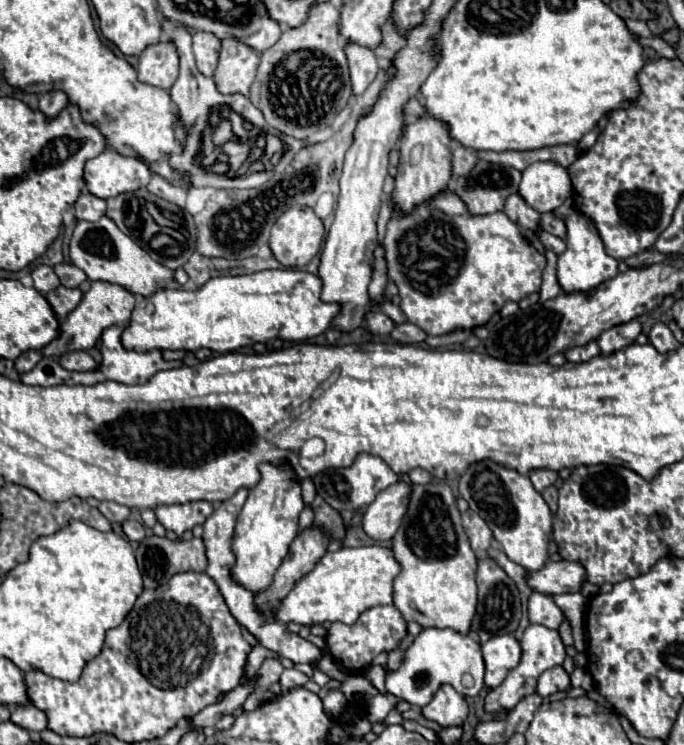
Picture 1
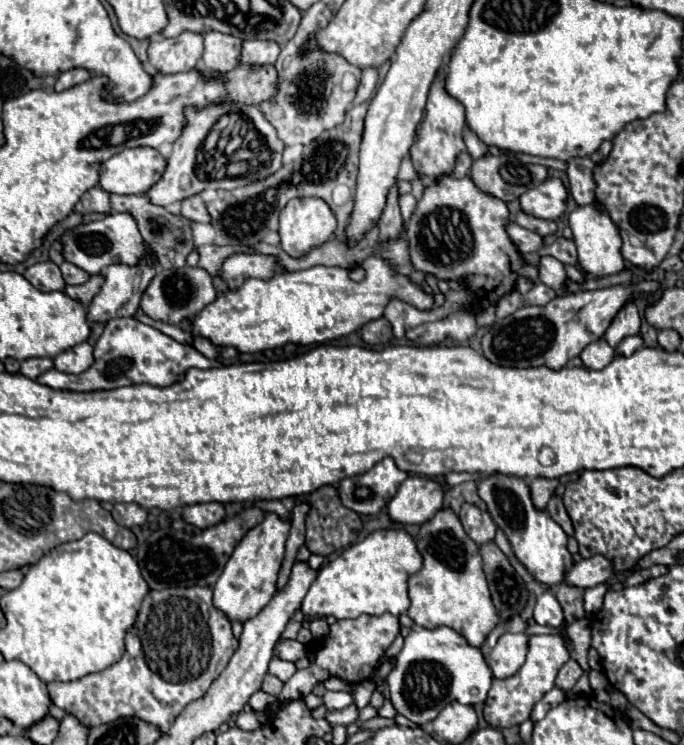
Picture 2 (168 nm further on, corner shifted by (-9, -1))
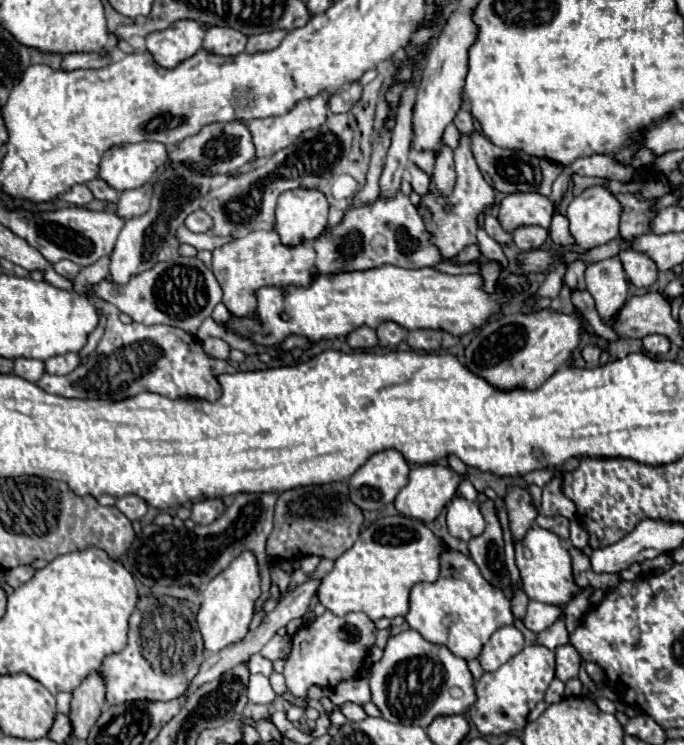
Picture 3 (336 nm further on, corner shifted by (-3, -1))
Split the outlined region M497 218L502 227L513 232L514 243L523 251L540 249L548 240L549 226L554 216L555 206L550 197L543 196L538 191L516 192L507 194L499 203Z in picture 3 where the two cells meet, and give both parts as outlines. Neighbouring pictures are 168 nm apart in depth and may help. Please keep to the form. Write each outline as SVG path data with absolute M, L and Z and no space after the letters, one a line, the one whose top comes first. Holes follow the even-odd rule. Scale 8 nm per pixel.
M538 191L507 194L499 203L497 218L502 227L513 232L519 226L542 226L549 229L555 206L550 197Z
M535 225L519 226L513 231L514 243L523 251L540 249L549 236L549 229Z

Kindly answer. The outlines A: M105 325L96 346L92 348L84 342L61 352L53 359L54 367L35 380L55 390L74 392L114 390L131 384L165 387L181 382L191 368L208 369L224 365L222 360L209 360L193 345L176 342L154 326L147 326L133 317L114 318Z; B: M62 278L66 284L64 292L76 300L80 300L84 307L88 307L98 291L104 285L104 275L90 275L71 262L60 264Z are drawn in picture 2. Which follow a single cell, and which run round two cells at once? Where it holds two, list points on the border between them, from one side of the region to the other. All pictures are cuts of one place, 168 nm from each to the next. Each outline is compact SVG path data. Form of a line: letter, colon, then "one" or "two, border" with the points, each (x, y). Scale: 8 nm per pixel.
A: two, border (93, 348), (92, 363), (83, 371), (74, 374), (60, 371), (55, 367), (53, 368)
B: two, border (90, 275), (82, 283), (66, 285)

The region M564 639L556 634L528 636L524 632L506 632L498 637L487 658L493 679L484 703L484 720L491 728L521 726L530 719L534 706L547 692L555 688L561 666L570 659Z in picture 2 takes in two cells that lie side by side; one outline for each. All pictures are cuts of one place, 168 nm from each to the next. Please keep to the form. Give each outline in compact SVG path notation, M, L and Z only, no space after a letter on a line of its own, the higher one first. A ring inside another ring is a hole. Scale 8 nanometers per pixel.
M506 632L498 637L496 645L487 658L493 677L498 679L514 676L525 662L528 653L529 636L524 632Z
M556 634L530 636L528 653L518 672L506 679L493 677L490 691L483 702L484 720L489 727L497 729L519 727L530 719L534 706L547 692L555 688L558 671L571 657L564 641Z

